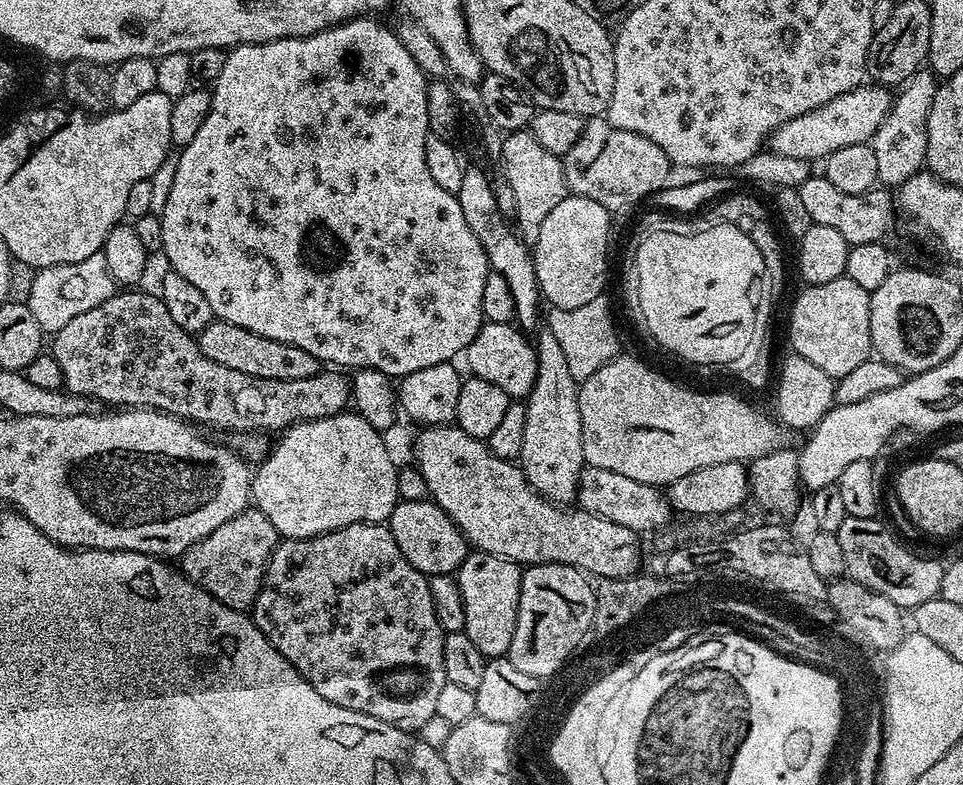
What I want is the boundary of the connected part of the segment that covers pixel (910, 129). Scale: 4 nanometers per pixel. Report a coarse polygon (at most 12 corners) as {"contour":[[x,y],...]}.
{"contour":[[931,71],[899,89],[870,143],[881,185],[925,167]]}

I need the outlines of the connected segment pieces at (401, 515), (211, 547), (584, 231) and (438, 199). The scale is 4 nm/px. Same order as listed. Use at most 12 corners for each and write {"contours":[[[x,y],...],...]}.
{"contours":[[[400,500],[386,521],[423,576],[450,576],[470,545],[446,510]],[[249,506],[186,549],[189,584],[247,613],[278,534]],[[571,194],[538,230],[541,297],[574,310],[608,280],[613,217]],[[231,49],[158,213],[217,320],[393,378],[484,323],[429,79]]]}

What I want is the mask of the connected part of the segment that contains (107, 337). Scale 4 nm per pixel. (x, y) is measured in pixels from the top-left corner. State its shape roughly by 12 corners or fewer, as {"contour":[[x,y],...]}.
{"contour":[[117,291],[51,337],[64,388],[224,434],[330,418],[349,377],[210,362],[160,298]]}

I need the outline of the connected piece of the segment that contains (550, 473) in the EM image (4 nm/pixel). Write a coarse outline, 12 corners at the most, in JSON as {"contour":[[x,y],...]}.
{"contour":[[551,330],[536,334],[518,463],[553,504],[586,467],[580,384]]}

